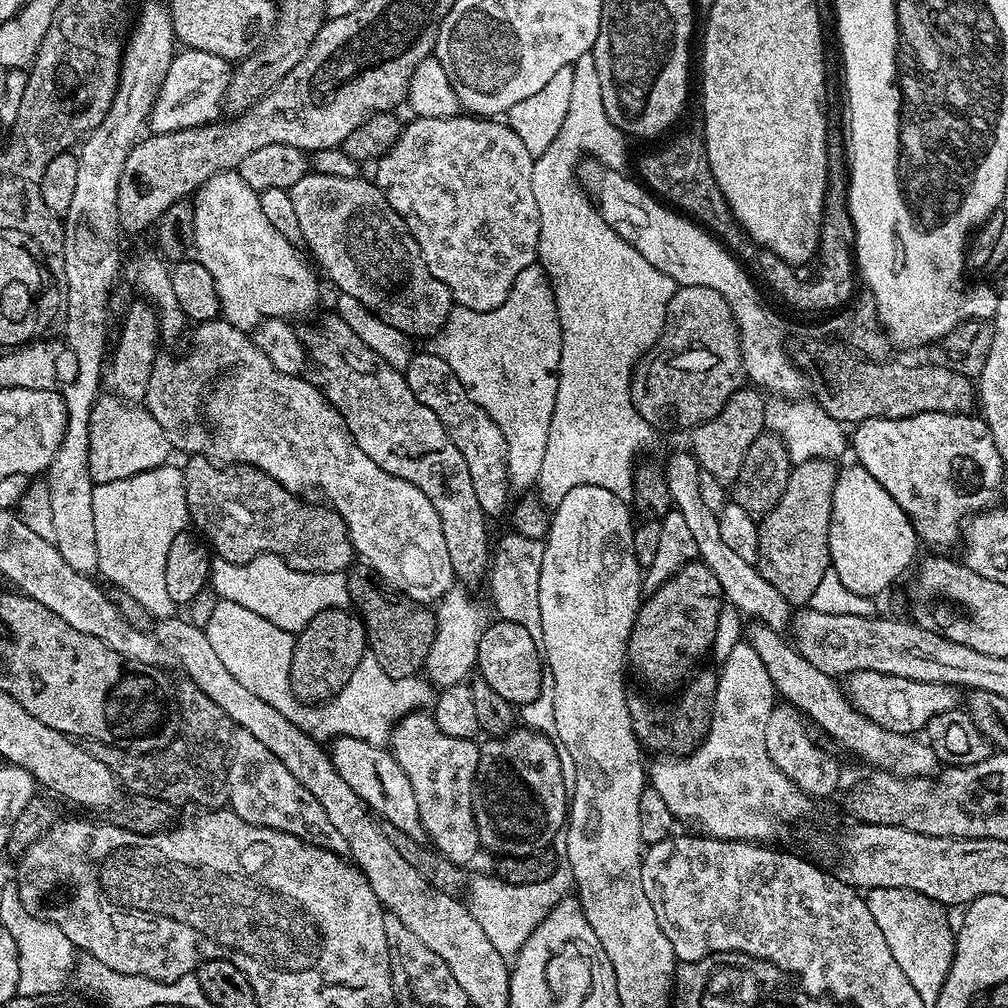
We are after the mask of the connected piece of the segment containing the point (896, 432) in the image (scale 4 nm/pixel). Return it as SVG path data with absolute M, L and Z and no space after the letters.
M931 412L930 414L918 414L910 418L870 418L855 425L852 436L852 448L856 451L854 456L855 463L865 468L874 479L883 485L886 494L890 494L890 498L894 498L894 502L898 502L898 506L902 506L902 510L908 515L908 521L914 526L919 543L921 545L929 544L932 550L948 550L944 548L952 548L961 543L962 529L965 527L969 516L975 516L976 513L985 511L993 503L992 492L988 488L996 488L1000 484L1000 471L1005 467L1002 458L998 454L998 446L994 446L994 434L990 434L990 426L979 415L965 414L963 412Z

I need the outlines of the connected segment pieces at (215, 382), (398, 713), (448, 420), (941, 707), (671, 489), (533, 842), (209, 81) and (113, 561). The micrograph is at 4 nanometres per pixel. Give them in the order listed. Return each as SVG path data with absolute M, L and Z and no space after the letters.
M223 318L205 320L193 328L196 329L192 332L192 349L177 360L157 359L148 387L148 413L166 430L173 449L177 453L188 452L189 457L205 456L221 466L257 468L297 494L321 492L342 522L346 522L352 551L363 563L411 600L429 606L439 602L457 579L450 562L450 550L446 550L446 534L442 534L442 522L430 498L426 498L418 486L386 474L378 462L362 454L342 414L315 383L274 370L274 362L258 350L245 329L236 328Z
M217 599L203 630L210 638L210 647L218 653L222 666L226 666L226 670L238 678L241 686L246 686L250 694L262 698L262 702L274 706L274 710L294 722L298 730L321 742L331 742L337 736L349 736L362 742L387 745L398 720L407 712L431 705L434 700L433 685L423 675L390 678L390 674L382 670L378 658L374 658L369 650L365 652L362 662L358 662L354 674L350 674L350 682L342 686L340 693L317 704L305 702L294 694L290 682L290 662L296 645L293 633L282 630L235 602L222 599Z
M431 350L420 352L412 361L408 368L403 369L406 382L410 390L414 390L414 398L422 402L422 406L430 406L434 414L438 414L438 422L448 431L448 437L462 450L462 458L466 458L466 466L470 470L470 478L474 482L474 494L478 498L478 506L482 506L485 517L493 518L508 504L508 447L506 438L502 430L470 398L470 394L458 382L454 370L446 366L446 362L441 356L435 356Z
M878 670L850 673L846 678L846 693L853 707L866 718L872 719L886 730L904 735L923 733L930 718L959 709L962 704L961 689L952 684L914 682L910 678L898 678L894 674L878 674Z
M691 451L676 452L669 458L668 464L663 465L664 477L668 486L668 493L672 498L672 508L682 514L690 529L691 536L696 543L696 555L710 570L714 570L714 578L718 578L718 586L722 586L725 601L733 604L737 611L753 621L770 626L776 631L783 631L791 621L792 605L789 601L762 578L759 567L741 558L735 550L726 546L722 534L718 530L719 515L706 506L706 501L700 497L698 474L701 471L700 464Z
M517 726L505 736L485 739L480 744L476 783L472 805L481 849L489 848L501 857L532 856L561 835L568 818L570 790L562 782L557 745L541 732Z
M184 48L177 51L170 62L170 70L166 70L166 78L160 83L160 92L156 96L152 113L148 115L147 127L153 133L177 132L213 123L221 115L224 95L232 81L233 69L229 61L218 58L218 54L206 54L206 50Z
M174 464L140 472L92 489L98 570L157 621L171 620L177 605L167 599L162 576L170 543L189 525L183 469Z

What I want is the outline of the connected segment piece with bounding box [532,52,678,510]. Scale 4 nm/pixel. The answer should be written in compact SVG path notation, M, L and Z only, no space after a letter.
M591 52L582 54L572 68L574 83L570 108L563 119L562 128L550 148L532 161L534 202L538 202L540 219L536 258L552 283L562 330L558 398L554 398L550 438L546 438L546 455L542 458L542 470L534 485L541 505L548 510L555 510L562 498L566 498L566 494L578 486L602 486L602 490L610 490L610 494L619 500L628 502L633 499L632 478L638 464L636 455L647 446L654 429L632 405L632 371L636 368L636 361L656 345L656 339L664 329L670 298L678 287L669 276L662 274L662 270L650 266L650 262L646 262L646 258L642 258L634 246L625 242L607 224L578 179L578 165L585 154L606 168L620 170L628 160L628 148L624 145L625 133L610 122L606 106L602 106L598 66L594 66Z

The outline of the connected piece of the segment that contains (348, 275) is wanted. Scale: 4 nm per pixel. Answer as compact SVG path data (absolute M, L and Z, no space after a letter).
M313 171L298 178L288 193L298 214L300 240L308 243L311 259L318 268L320 263L319 271L336 283L338 291L381 316L390 327L408 336L431 338L453 310L450 290L430 274L418 242L379 186L364 179L363 175L338 178Z

